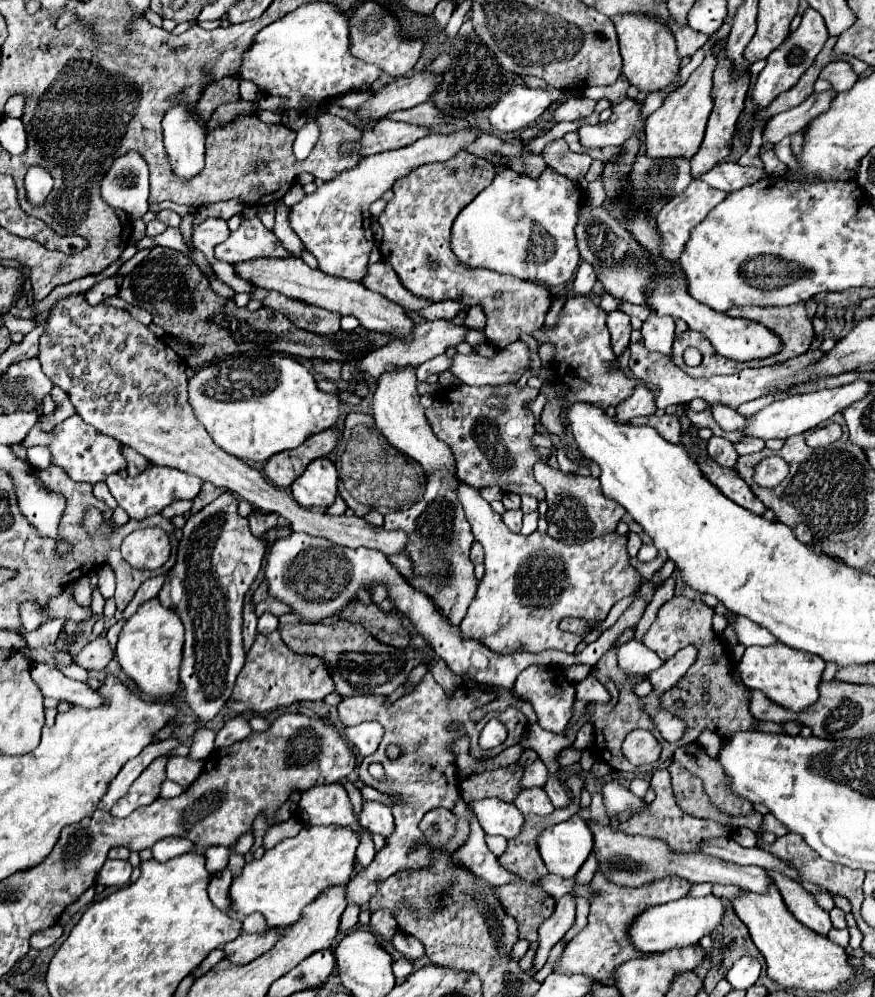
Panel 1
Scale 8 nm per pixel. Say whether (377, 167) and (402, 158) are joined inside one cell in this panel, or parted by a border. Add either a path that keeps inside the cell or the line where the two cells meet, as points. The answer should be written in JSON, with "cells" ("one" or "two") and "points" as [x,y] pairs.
{"cells":"one","points":[[389,162]]}

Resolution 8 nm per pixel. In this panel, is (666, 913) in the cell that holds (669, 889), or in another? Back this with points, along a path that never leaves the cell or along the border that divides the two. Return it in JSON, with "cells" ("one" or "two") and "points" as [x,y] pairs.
{"cells":"two","points":[[646,954],[636,950],[628,938],[628,928],[635,915],[643,912],[646,908],[687,897]]}

